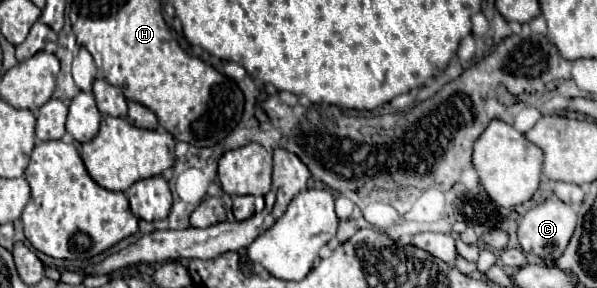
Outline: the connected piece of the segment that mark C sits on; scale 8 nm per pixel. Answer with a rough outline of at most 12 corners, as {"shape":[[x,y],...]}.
{"shape":[[558,198],[518,224],[524,252],[558,260],[576,228]]}

